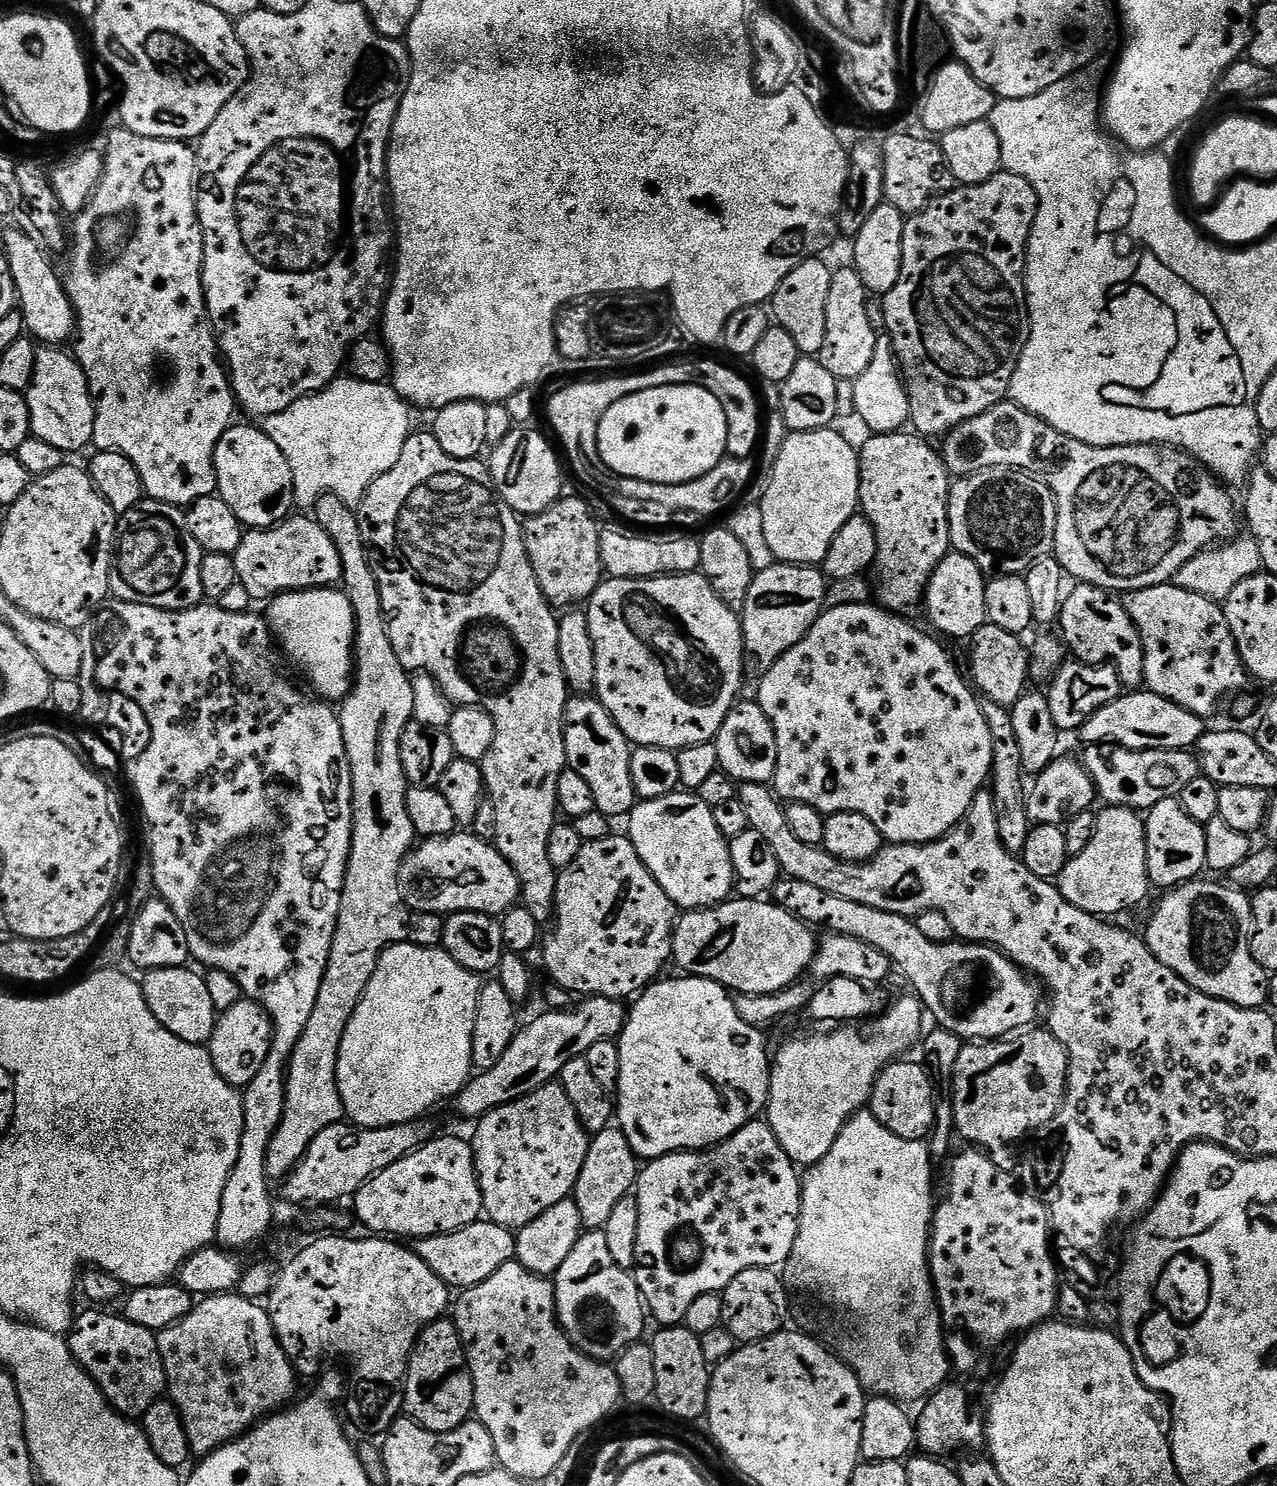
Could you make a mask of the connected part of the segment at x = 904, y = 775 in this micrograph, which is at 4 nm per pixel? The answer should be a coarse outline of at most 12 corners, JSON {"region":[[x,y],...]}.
{"region":[[841,604],[767,665],[781,801],[959,824],[990,726],[935,635]]}

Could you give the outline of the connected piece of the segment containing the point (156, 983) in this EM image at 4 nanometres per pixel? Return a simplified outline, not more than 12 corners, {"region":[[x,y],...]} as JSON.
{"region":[[153,968],[150,1014],[174,1038],[207,1045],[218,1019],[205,977]]}

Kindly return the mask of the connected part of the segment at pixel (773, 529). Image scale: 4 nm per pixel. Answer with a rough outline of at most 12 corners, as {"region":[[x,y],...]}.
{"region":[[793,432],[758,500],[773,561],[823,565],[857,515],[860,457]]}

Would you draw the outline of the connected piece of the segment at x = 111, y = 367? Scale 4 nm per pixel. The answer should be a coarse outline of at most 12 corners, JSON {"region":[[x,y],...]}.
{"region":[[108,136],[64,292],[157,505],[217,495],[238,412],[204,304],[196,153]]}

